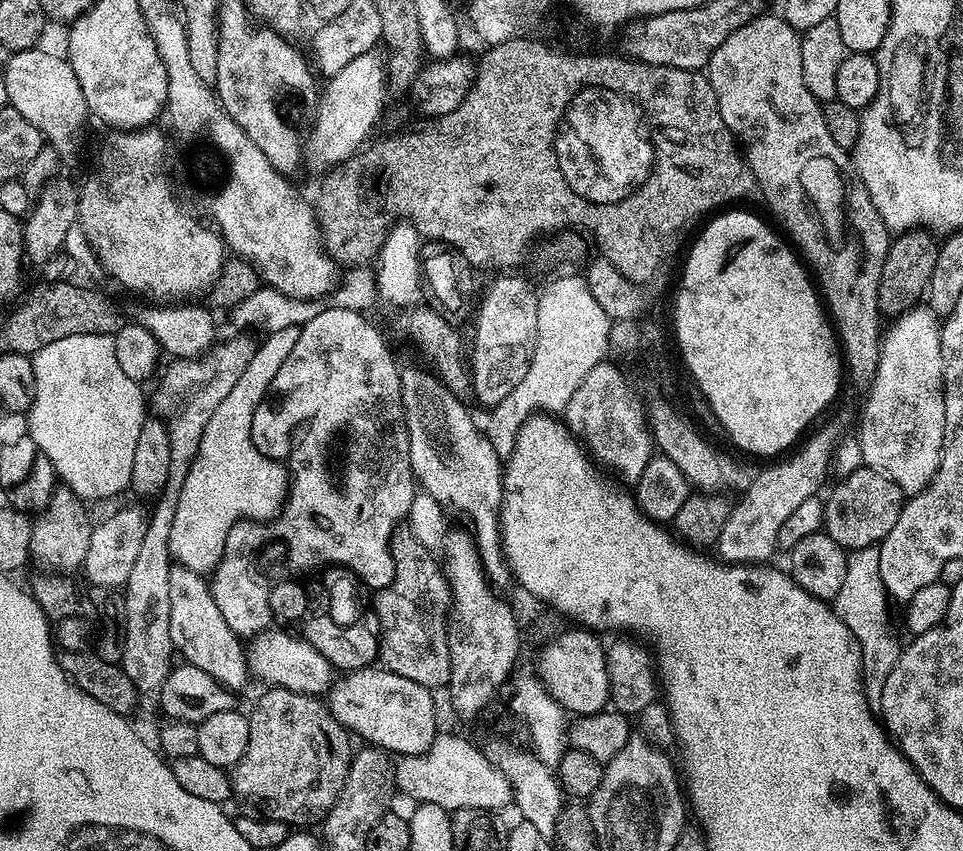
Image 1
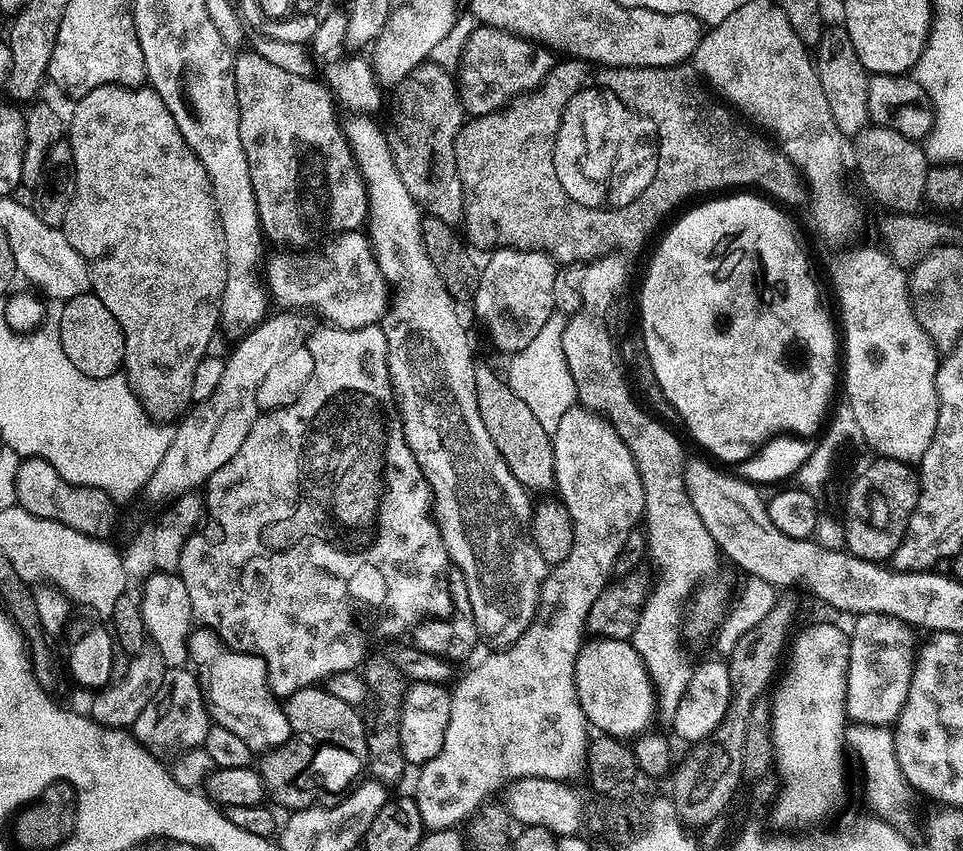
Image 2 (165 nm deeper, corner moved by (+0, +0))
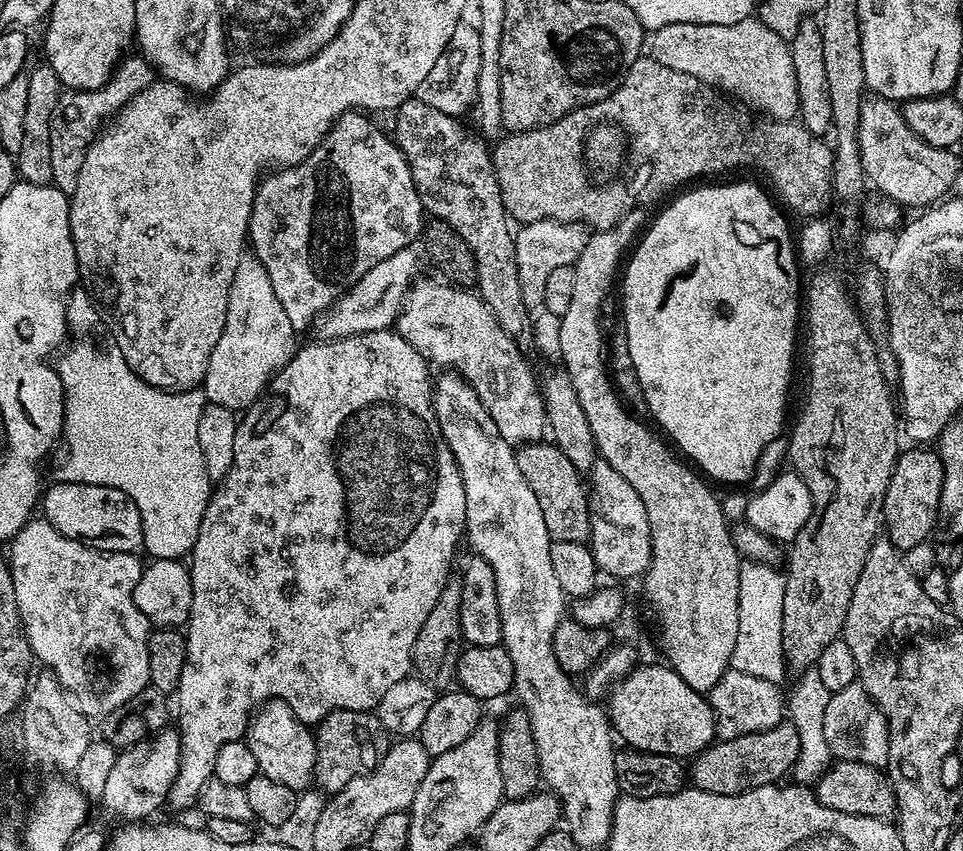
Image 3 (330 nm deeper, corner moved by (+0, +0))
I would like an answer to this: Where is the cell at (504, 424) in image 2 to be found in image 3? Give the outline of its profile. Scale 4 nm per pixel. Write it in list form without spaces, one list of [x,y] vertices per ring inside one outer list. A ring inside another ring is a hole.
[[[551,442],[526,444],[519,447],[515,453],[518,470],[521,470],[523,477],[528,481],[530,490],[534,490],[534,498],[538,498],[538,507],[542,510],[542,519],[546,521],[546,530],[552,535],[553,540],[585,543],[592,535],[594,517],[590,507],[589,489],[586,487],[585,481],[584,484],[580,481],[581,469],[576,468],[574,462],[570,462],[570,458],[566,458],[566,454],[562,454],[558,445]]]

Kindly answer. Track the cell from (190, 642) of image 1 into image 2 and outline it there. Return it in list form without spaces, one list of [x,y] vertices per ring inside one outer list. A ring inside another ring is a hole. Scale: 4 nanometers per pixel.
[[[196,626],[188,639],[188,659],[199,679],[200,691],[204,694],[208,715],[215,727],[231,730],[236,737],[242,738],[242,742],[246,742],[246,746],[250,746],[253,754],[267,754],[274,748],[281,748],[292,737],[292,727],[284,713],[284,704],[272,694],[268,682],[268,663],[263,658],[251,656],[249,652],[237,652],[209,628]]]

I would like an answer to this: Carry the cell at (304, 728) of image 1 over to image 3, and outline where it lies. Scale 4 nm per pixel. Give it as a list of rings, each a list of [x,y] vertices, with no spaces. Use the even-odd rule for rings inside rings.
[[[338,710],[329,712],[326,719],[315,725],[314,735],[316,738],[314,784],[324,794],[341,792],[346,782],[362,774],[373,772],[390,747],[390,734],[382,726],[375,711]]]

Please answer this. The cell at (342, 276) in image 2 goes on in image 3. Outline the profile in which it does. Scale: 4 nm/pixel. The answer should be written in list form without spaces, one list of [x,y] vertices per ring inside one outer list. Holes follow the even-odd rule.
[[[420,278],[413,283],[396,319],[395,331],[433,365],[440,364],[439,367],[452,369],[463,376],[494,418],[498,434],[502,434],[508,444],[523,446],[543,441],[546,436],[544,397],[540,392],[536,373],[534,374],[520,350],[521,345],[498,325],[497,318],[477,293],[442,280],[437,281]]]

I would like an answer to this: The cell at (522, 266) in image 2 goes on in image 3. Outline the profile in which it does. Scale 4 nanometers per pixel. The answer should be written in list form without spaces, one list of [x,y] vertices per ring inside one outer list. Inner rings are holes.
[[[539,220],[515,229],[518,282],[522,285],[524,305],[530,310],[544,307],[543,295],[550,274],[560,266],[575,265],[586,246],[590,232],[583,224],[567,224],[561,220]]]

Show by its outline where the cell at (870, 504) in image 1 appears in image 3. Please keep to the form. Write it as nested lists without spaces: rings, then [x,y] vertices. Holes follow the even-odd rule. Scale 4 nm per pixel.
[[[912,446],[912,449],[901,451],[896,459],[894,474],[890,474],[890,486],[886,486],[882,528],[886,538],[901,553],[918,546],[929,539],[932,527],[938,524],[940,499],[942,498],[942,458],[939,451],[928,446]]]

